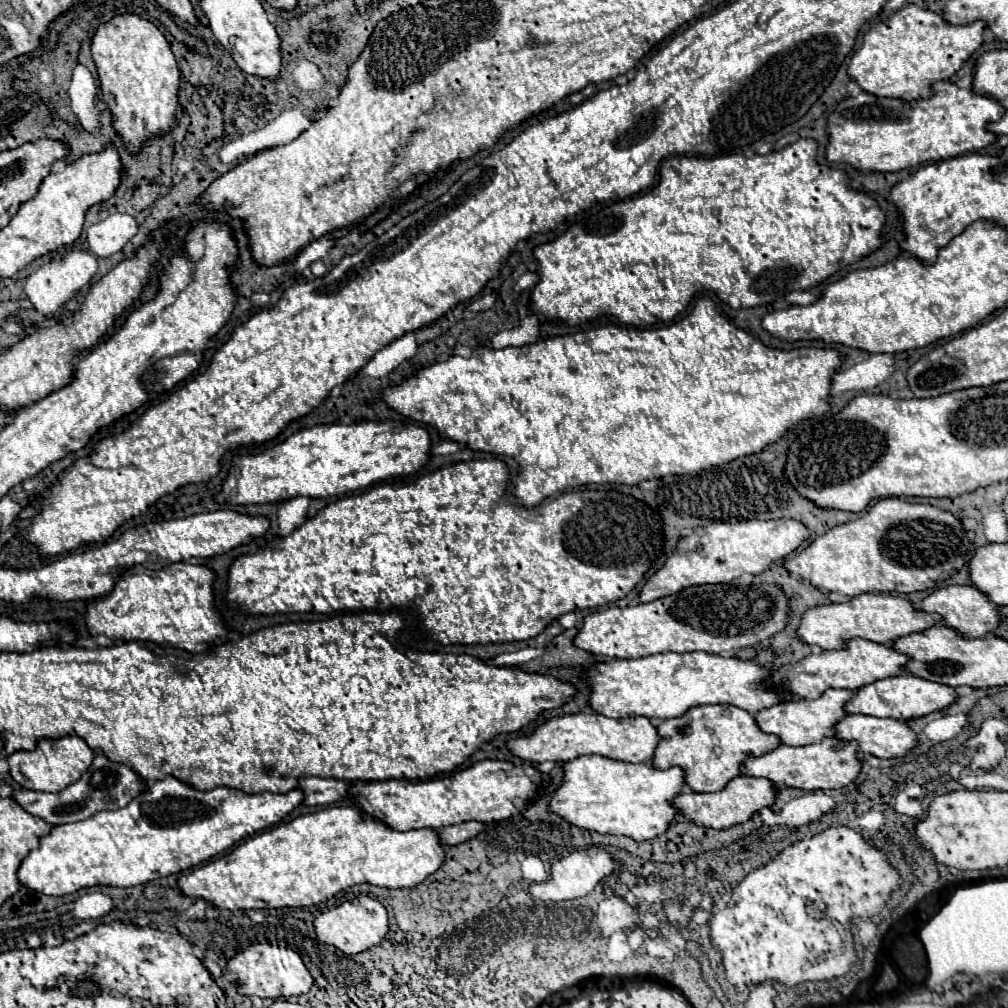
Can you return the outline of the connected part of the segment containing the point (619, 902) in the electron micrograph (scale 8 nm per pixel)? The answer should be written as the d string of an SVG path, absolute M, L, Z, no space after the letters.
M610 896L598 904L596 922L600 936L612 936L616 930L626 932L634 922L638 922L638 908L630 906L620 896Z

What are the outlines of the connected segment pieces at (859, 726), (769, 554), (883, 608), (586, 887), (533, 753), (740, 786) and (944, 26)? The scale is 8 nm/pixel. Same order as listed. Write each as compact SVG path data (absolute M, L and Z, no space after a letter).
M848 714L834 730L838 740L856 740L862 754L878 758L902 758L918 746L914 730L904 720L896 718Z
M742 520L736 524L720 522L720 524L696 528L694 534L690 534L678 542L672 558L668 558L668 562L646 582L646 586L640 594L640 602L652 602L652 600L676 594L690 586L732 582L736 578L740 578L742 574L762 574L772 562L782 560L788 554L792 554L804 540L810 538L810 534L812 532L808 532L808 528L804 524L800 524L798 520Z
M858 594L850 602L844 602L844 604L826 604L826 606L816 606L808 610L802 616L798 636L806 644L816 644L826 650L840 650L846 646L848 640L858 638L858 636L872 642L880 642L880 644L892 644L894 640L902 636L922 632L942 622L944 618L940 614L920 612L906 598L892 596L892 594Z
M592 846L586 850L572 852L570 856L554 862L550 868L550 878L546 882L532 882L528 886L528 892L532 894L532 898L542 902L560 902L560 900L580 898L580 896L586 896L602 878L610 876L614 870L616 870L616 862L612 860L612 856L606 850Z
M570 714L570 716L556 716L538 730L534 730L530 736L520 736L508 740L508 748L522 760L528 762L568 762L576 756L584 754L600 754L624 762L652 762L656 744L660 742L656 726L646 716L634 716L634 718L606 718L602 714Z
M740 774L734 780L730 780L728 786L724 790L720 790L720 792L692 792L692 790L684 790L680 796L674 798L672 804L682 812L682 816L688 816L698 826L726 830L726 828L730 828L734 824L748 822L762 808L770 808L774 800L776 800L776 786L770 780Z
M916 4L902 6L888 20L872 26L862 40L862 48L854 52L848 74L864 92L874 96L890 96L904 100L920 100L932 96L932 84L956 74L962 64L982 46L988 24L976 20L968 26L956 26L944 20L942 10L928 10Z

